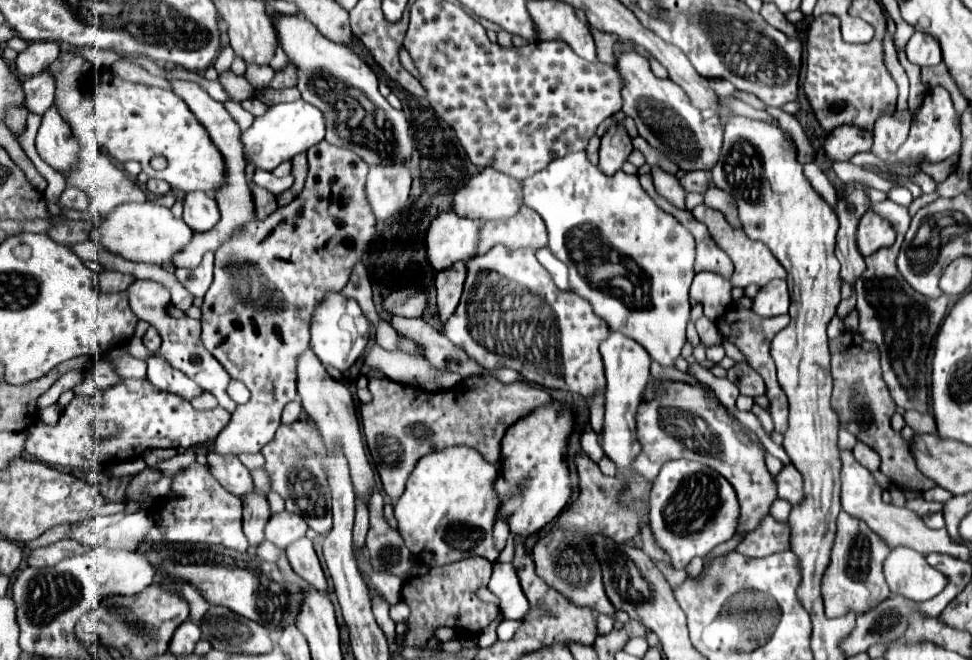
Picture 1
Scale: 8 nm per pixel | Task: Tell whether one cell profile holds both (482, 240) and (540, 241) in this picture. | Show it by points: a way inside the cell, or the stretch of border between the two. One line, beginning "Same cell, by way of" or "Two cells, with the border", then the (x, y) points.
Same cell, by way of (511, 238)

